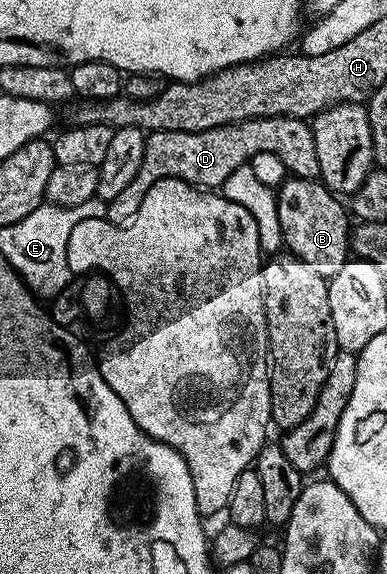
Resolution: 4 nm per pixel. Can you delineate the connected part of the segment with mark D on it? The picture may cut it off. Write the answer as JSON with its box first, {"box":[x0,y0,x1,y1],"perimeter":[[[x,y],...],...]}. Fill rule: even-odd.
{"box":[107,117,319,225],"perimeter":[[[262,117],[242,121],[240,125],[226,125],[196,133],[161,131],[148,136],[145,155],[141,159],[141,167],[137,167],[137,175],[133,175],[133,183],[129,183],[117,199],[107,202],[107,221],[114,225],[126,225],[137,215],[145,199],[145,191],[166,177],[176,177],[196,187],[222,187],[237,167],[248,164],[251,157],[258,153],[277,155],[277,159],[285,163],[288,174],[304,179],[319,177],[313,131],[301,117]]]}

